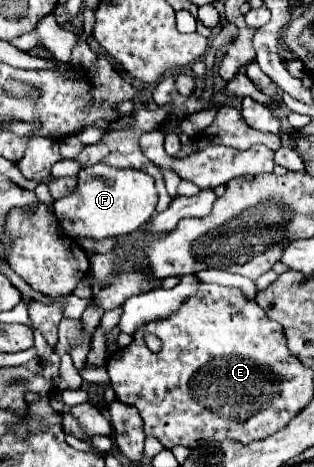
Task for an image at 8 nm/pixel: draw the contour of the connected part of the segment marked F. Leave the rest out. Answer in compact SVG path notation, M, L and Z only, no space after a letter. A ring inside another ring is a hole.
M108 165L84 167L78 173L78 185L70 195L54 201L54 213L62 231L72 239L92 239L100 241L106 237L128 235L142 225L154 213L158 203L158 193L154 179L136 169L114 169Z

